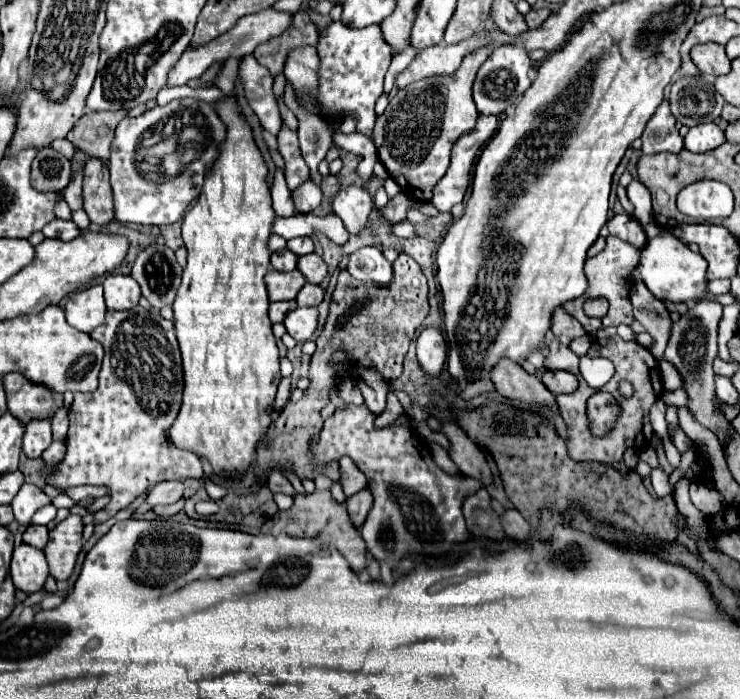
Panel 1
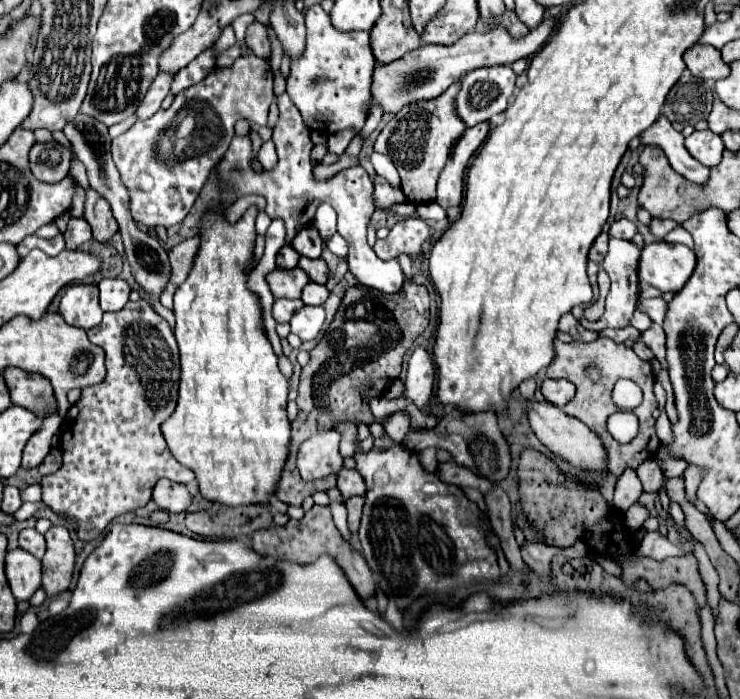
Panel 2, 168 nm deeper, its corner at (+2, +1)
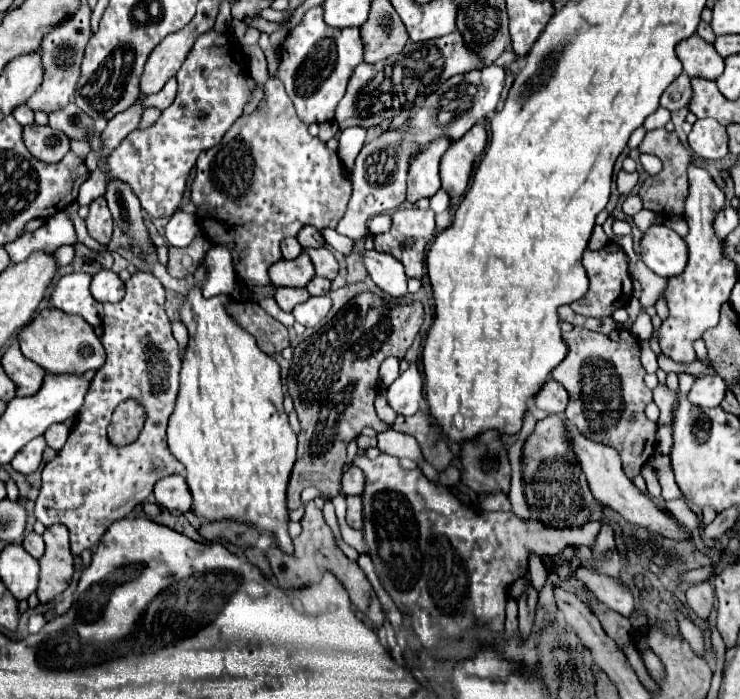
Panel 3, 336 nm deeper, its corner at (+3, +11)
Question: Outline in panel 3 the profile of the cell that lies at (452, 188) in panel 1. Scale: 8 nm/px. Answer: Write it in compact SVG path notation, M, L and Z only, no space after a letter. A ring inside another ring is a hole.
M474 124L460 140L452 142L440 162L442 190L450 198L460 198L470 182L472 164L478 160L486 146L488 134L484 124Z

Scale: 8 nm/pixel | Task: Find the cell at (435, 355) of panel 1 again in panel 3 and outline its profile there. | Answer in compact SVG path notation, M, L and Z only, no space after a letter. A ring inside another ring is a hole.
M412 362L388 388L388 404L404 416L418 412L418 404L424 398L424 378L418 362Z

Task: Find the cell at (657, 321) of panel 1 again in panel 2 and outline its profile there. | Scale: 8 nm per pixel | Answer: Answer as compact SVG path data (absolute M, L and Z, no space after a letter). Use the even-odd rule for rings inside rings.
M637 310L637 312L633 314L633 318L631 318L631 326L635 326L639 332L645 332L651 324L653 324L653 322L649 320L649 316L643 314L641 310Z

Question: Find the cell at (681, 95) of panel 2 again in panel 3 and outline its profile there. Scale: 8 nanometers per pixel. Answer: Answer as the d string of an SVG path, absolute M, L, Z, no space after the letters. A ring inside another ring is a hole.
M682 72L662 94L660 106L668 108L670 112L680 110L680 108L688 108L690 104L690 96L692 96L692 88L690 88L690 76L686 76L686 72Z

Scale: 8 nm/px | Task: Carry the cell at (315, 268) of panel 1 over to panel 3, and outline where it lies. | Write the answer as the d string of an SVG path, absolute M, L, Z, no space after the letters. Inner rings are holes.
M306 248L304 252L310 256L310 260L316 268L316 276L324 276L328 280L336 278L338 262L336 262L336 258L332 256L330 250L326 250L326 248Z

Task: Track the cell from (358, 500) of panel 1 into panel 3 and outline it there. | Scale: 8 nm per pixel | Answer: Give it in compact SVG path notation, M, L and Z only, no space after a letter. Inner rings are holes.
M348 496L348 512L346 522L350 528L362 528L362 498L360 496Z

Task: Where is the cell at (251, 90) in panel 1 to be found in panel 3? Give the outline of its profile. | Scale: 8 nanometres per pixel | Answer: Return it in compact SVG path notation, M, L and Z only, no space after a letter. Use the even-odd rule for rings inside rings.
M214 30L202 34L182 68L178 70L178 94L176 100L160 114L160 118L146 130L130 132L114 154L108 158L108 172L95 169L79 189L77 202L80 206L103 196L108 180L120 178L136 192L142 208L152 218L170 218L182 202L186 180L190 170L196 166L200 152L216 146L234 120L242 114L244 106L250 102L256 88L254 78L244 72L244 56L228 40L226 34L216 34Z

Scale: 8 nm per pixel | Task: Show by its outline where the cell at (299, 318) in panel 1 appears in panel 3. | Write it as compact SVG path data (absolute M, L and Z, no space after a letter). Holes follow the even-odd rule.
M318 296L318 298L308 298L306 302L298 304L292 314L296 318L296 322L304 324L304 326L316 326L330 310L332 302L328 296Z

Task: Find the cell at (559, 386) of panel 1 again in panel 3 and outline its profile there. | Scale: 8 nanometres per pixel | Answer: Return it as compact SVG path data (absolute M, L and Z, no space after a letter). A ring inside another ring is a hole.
M548 378L536 394L536 406L550 414L560 414L564 412L566 404L568 404L568 392L562 388L562 384Z

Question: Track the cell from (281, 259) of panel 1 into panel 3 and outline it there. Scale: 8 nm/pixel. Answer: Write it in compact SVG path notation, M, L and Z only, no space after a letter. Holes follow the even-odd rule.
M286 238L286 240L282 240L282 256L284 256L286 260L294 260L300 252L302 252L302 246L300 246L300 242L298 242L296 238Z

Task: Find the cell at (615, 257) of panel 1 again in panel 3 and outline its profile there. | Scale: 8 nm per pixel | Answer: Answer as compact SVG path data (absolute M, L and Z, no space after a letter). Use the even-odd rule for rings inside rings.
M610 242L606 244L602 250L586 250L584 252L584 258L582 258L582 264L586 268L586 274L590 278L590 290L576 302L570 304L570 308L576 312L576 314L582 314L582 316L612 316L612 312L620 306L626 306L626 302L630 300L632 296L632 278L628 274L628 254L616 244L616 242Z

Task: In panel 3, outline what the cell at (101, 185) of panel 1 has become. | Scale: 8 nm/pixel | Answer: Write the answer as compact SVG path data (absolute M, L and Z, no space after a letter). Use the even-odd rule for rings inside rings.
M104 196L96 198L94 202L90 202L90 212L86 216L86 226L88 226L88 234L98 240L100 244L108 244L110 236L112 236L112 216L110 216L110 208L104 200Z

